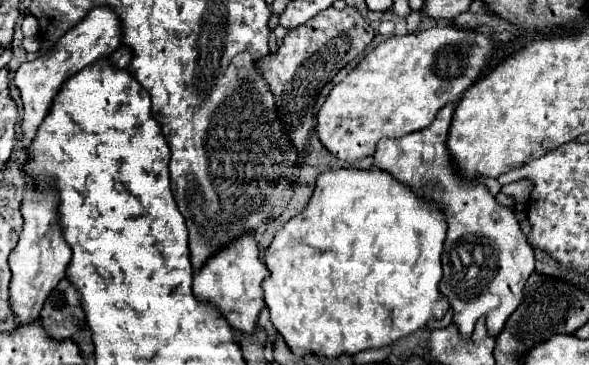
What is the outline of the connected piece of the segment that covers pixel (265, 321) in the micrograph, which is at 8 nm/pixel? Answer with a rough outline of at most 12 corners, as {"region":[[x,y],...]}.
{"region":[[268,309],[260,311],[260,325],[268,335],[268,349],[272,347],[272,339],[276,337],[276,329],[270,323]]}

